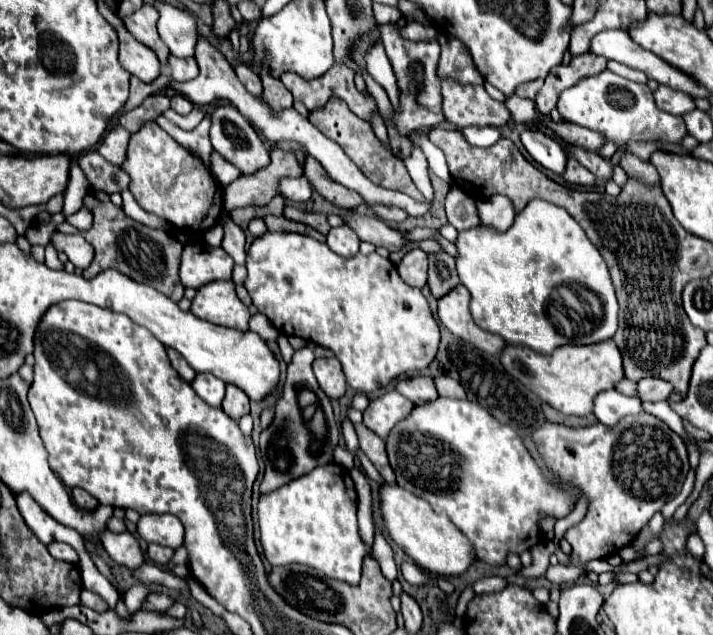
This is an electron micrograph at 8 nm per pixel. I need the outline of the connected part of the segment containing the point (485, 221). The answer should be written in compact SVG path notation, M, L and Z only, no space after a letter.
M494 195L488 199L476 201L476 209L478 209L480 225L492 227L496 231L506 231L512 225L516 215L510 199L504 195Z

